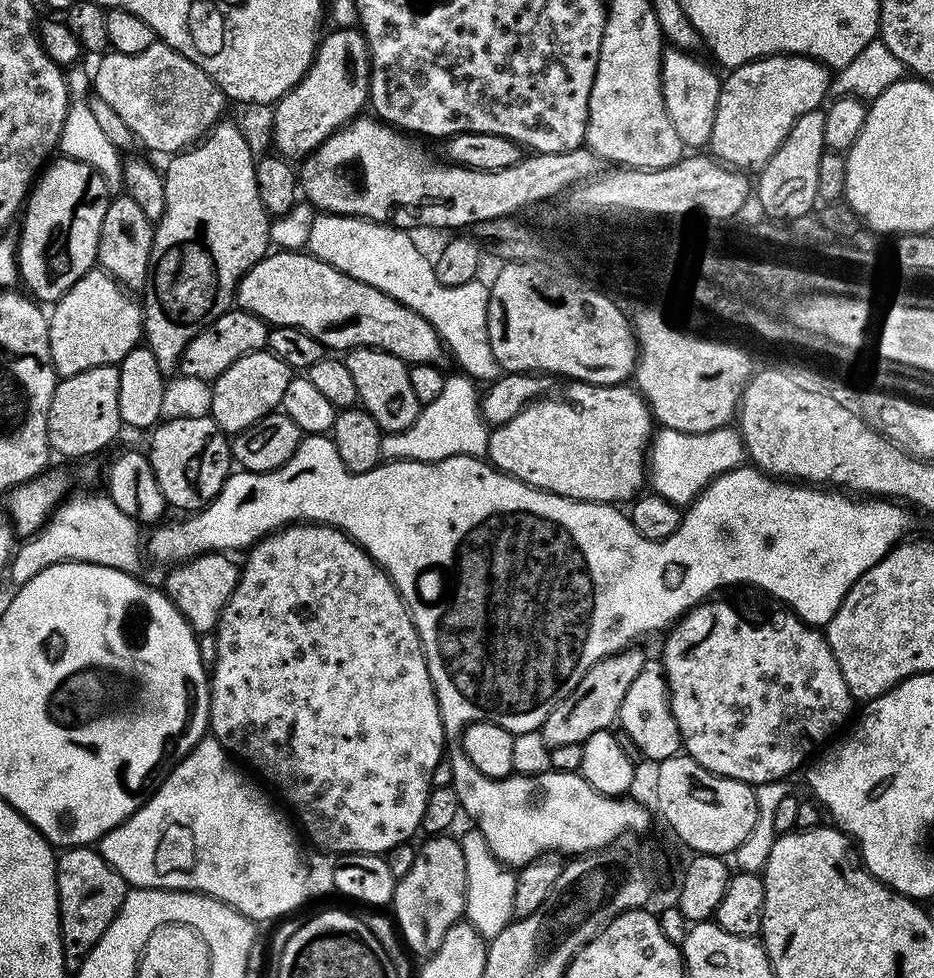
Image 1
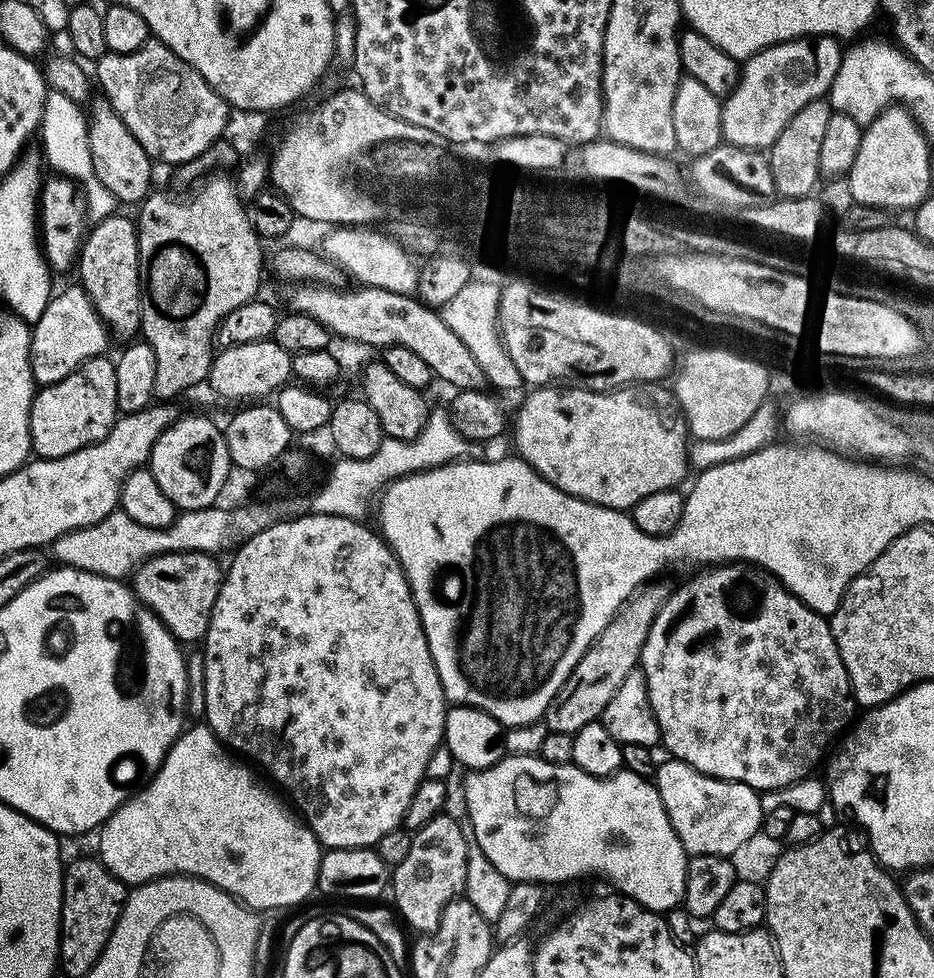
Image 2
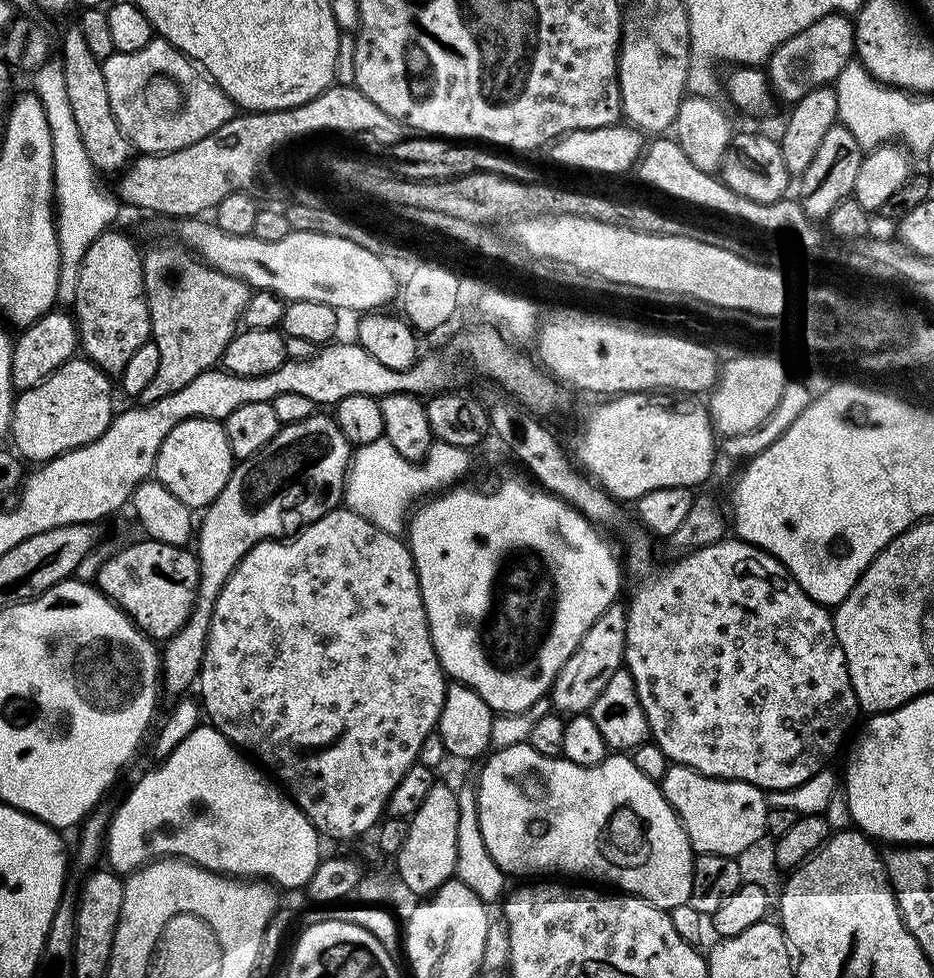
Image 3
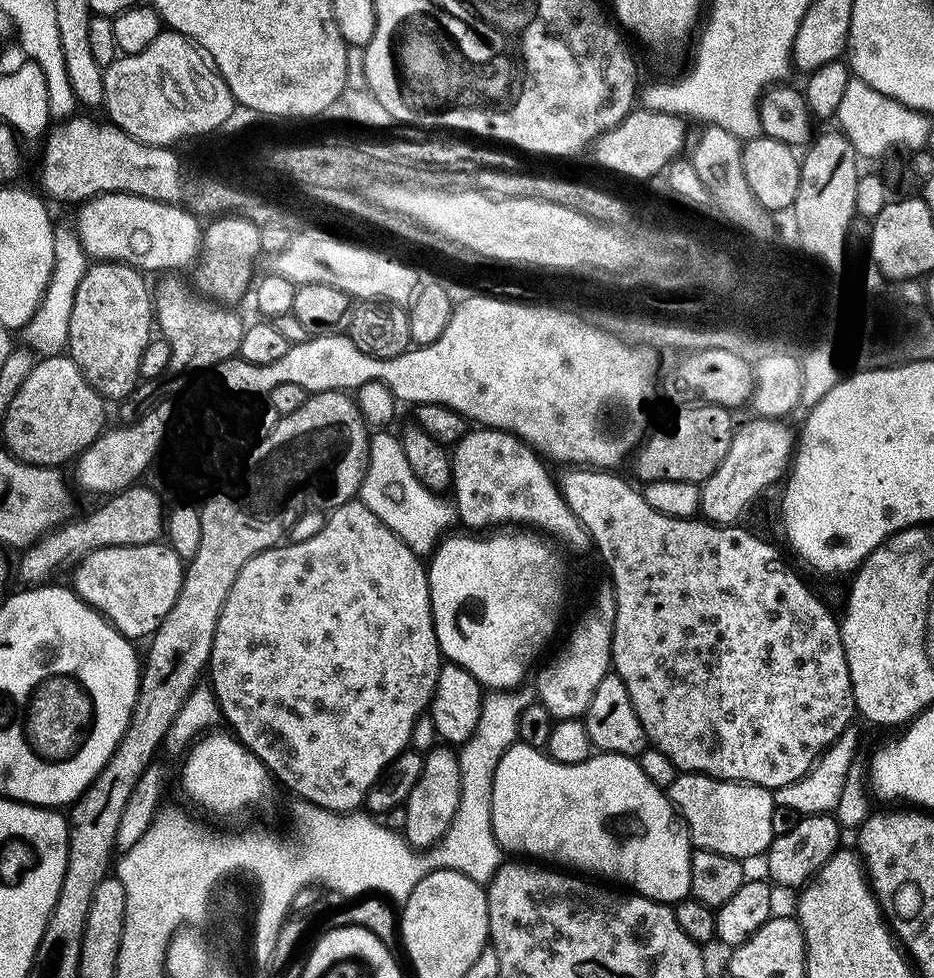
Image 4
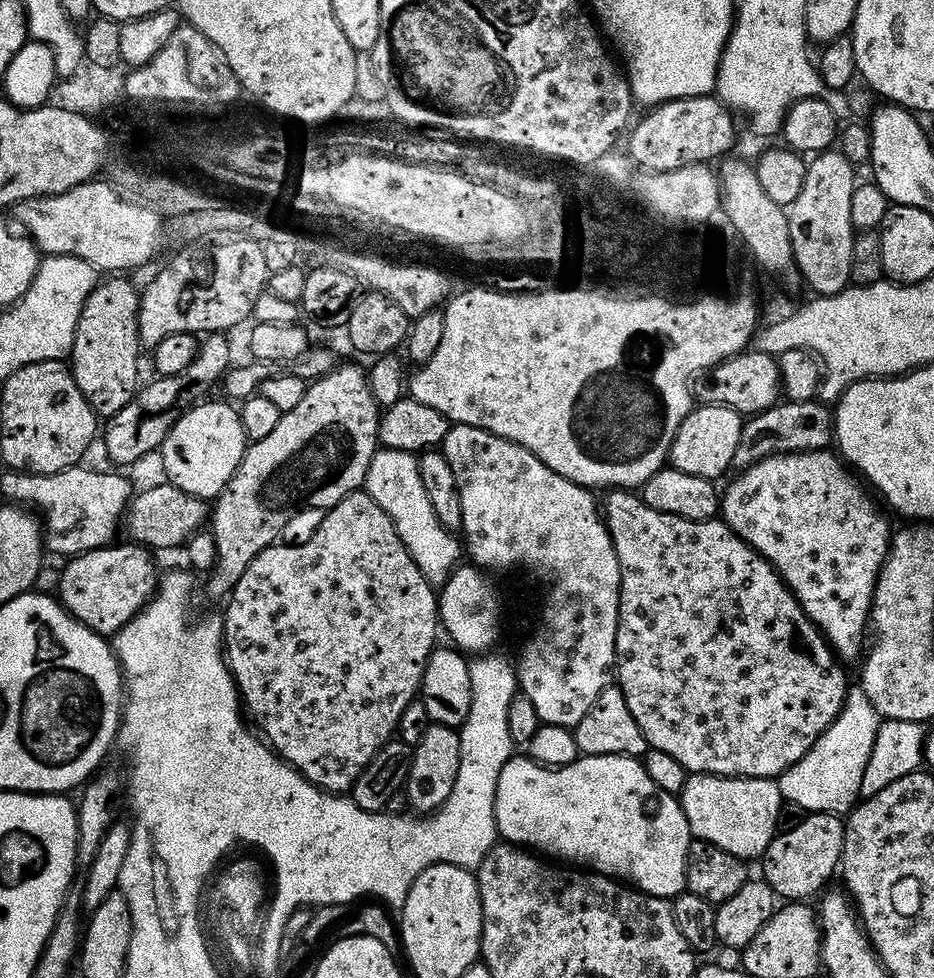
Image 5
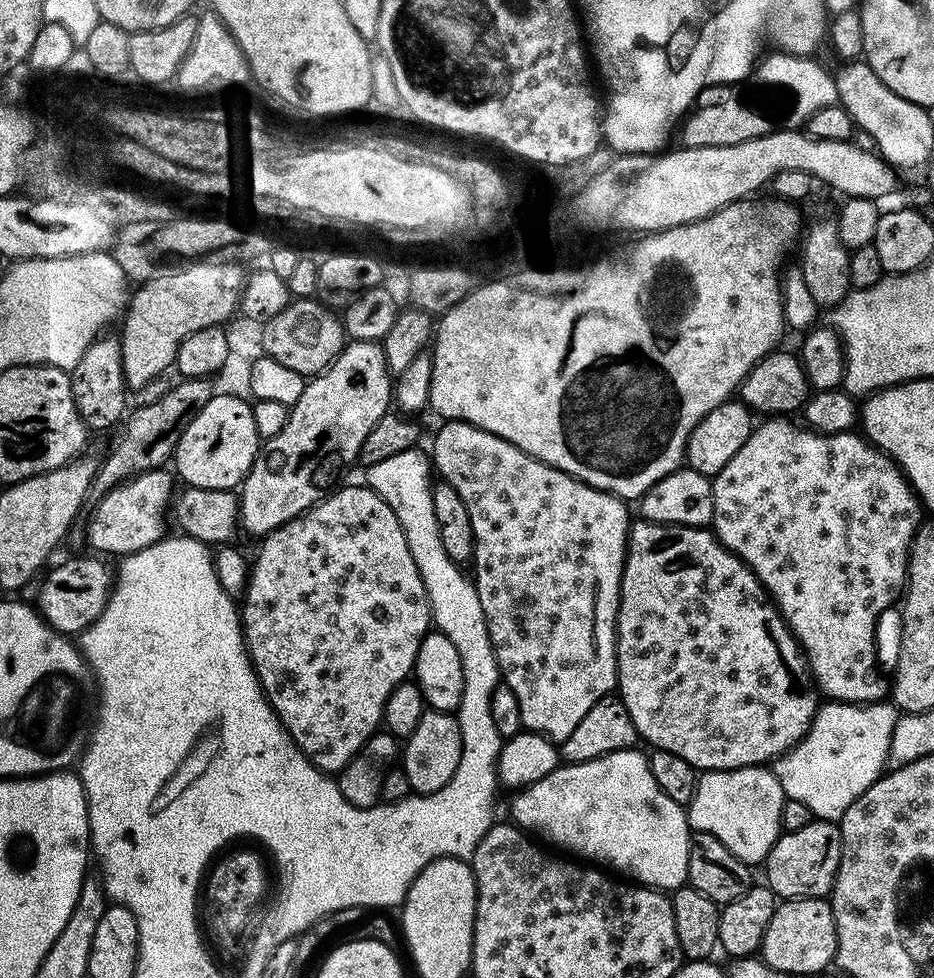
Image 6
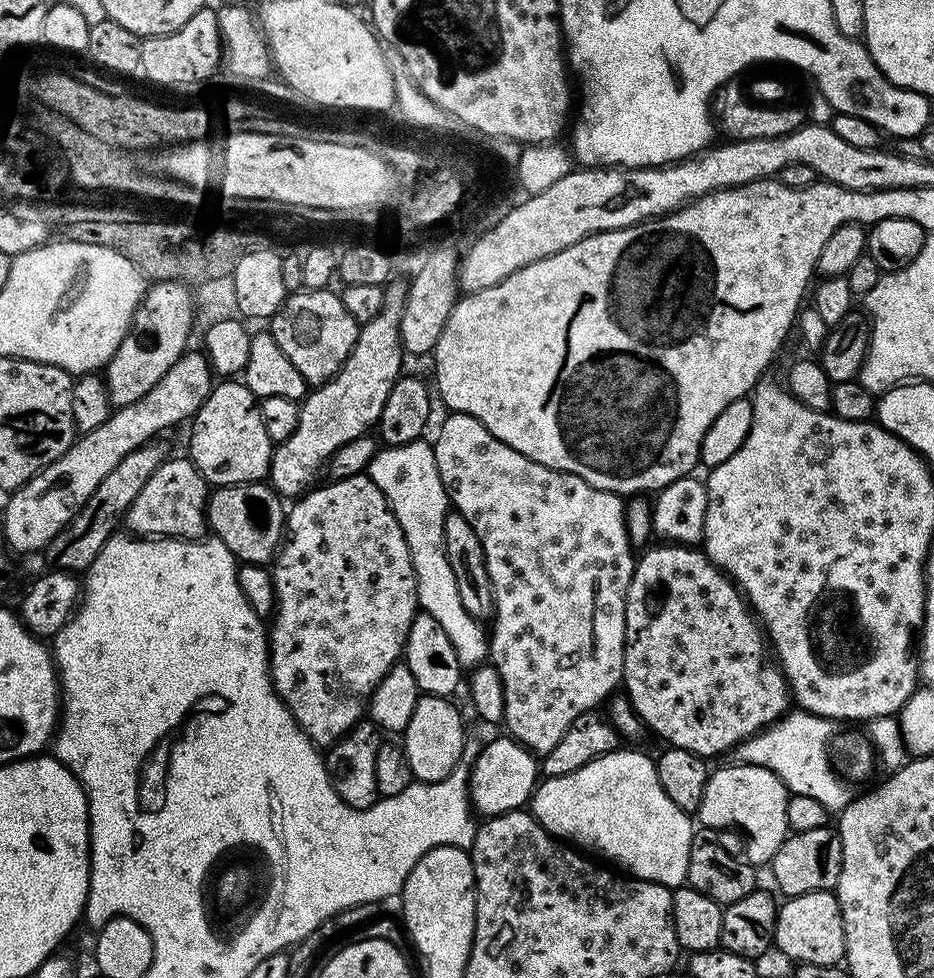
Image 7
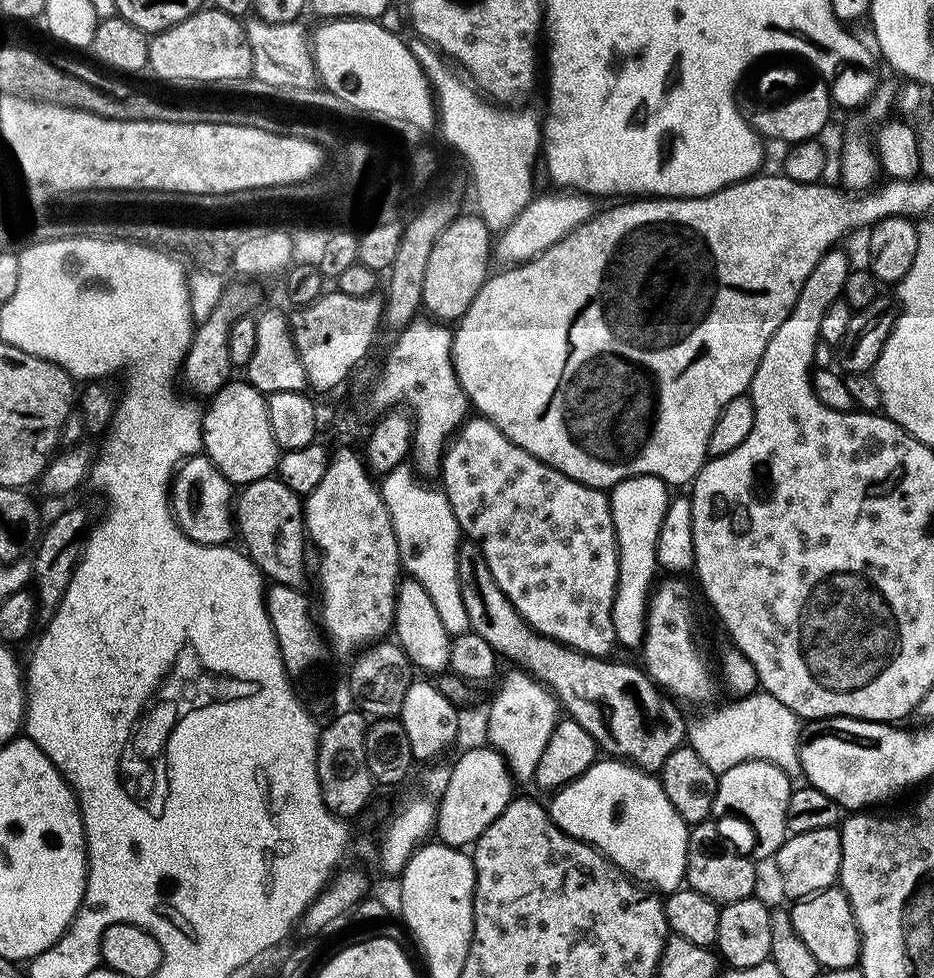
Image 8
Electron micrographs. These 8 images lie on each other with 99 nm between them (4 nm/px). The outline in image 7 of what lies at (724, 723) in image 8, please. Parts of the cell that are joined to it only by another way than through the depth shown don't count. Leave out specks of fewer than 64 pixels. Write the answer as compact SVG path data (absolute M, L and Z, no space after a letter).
M792 710L757 736L740 743L734 749L734 756L741 764L753 764L770 770L783 782L791 795L814 798L814 802L827 808L829 813L839 814L852 801L854 792L847 788L849 785L834 767L834 760L830 755L830 745L834 739L832 728L833 721L823 716Z

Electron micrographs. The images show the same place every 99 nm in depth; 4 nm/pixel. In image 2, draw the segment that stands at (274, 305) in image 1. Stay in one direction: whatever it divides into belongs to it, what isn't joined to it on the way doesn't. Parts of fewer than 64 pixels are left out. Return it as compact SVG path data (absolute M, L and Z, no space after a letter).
M300 282L288 292L288 308L294 312L310 314L322 322L333 337L357 340L372 348L405 348L414 350L430 366L437 381L445 380L452 390L465 392L484 388L486 379L477 359L457 334L450 330L437 309L427 305L415 295L392 293L390 290L353 286L333 286L315 282Z

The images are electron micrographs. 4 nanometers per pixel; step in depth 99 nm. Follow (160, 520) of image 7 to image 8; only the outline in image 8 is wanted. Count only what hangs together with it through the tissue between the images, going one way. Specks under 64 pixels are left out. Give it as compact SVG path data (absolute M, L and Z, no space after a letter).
M189 456L177 467L170 481L172 517L191 540L199 544L227 545L234 536L234 486L214 466L210 457Z

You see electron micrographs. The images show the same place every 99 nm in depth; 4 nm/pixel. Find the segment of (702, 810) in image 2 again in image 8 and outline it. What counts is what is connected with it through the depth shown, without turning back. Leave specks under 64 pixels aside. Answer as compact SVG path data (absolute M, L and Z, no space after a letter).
M761 760L742 762L738 766L730 766L730 770L719 773L712 816L721 818L720 816L726 815L727 812L741 816L752 827L752 832L756 835L754 856L757 861L763 862L767 856L768 859L775 857L788 836L786 802L790 802L790 794L794 787L793 781L788 780L791 780L789 773L783 772L770 762Z

